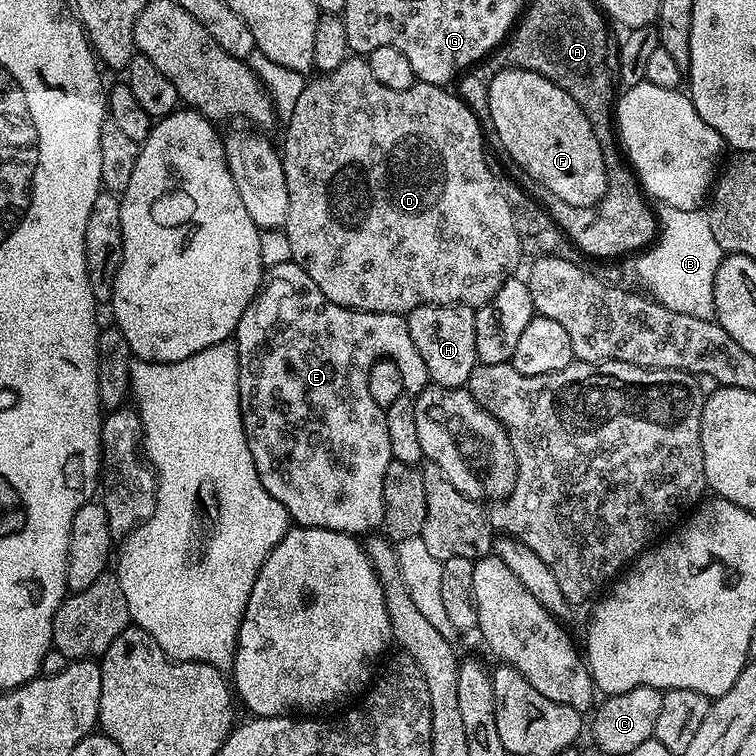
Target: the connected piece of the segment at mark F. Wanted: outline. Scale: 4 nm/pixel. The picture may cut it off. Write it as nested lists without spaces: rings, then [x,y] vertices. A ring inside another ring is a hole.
[[[511,66],[505,67],[505,69],[505,72],[497,71],[490,82],[490,118],[494,118],[496,133],[500,139],[499,147],[501,149],[505,148],[508,151],[509,158],[529,176],[527,179],[541,184],[545,192],[562,198],[562,202],[566,202],[571,208],[594,208],[596,203],[603,198],[604,191],[608,189],[608,171],[606,170],[606,162],[602,154],[602,146],[598,142],[598,138],[594,134],[594,130],[590,126],[586,114],[582,114],[582,106],[578,106],[578,102],[574,102],[574,98],[570,94],[566,94],[566,90],[562,90],[542,74],[531,72],[530,70],[522,70],[521,68],[513,68]]]

